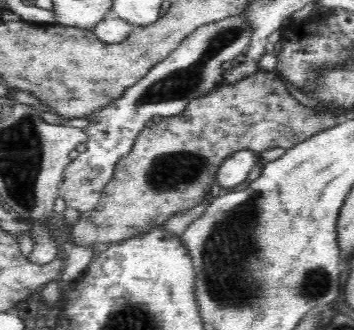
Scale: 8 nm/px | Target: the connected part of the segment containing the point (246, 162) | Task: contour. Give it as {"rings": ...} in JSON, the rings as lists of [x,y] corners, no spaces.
{"rings":[[[239,150],[228,156],[216,172],[217,183],[223,189],[235,188],[241,183],[247,181],[249,172],[258,162],[259,154],[252,150]]]}

